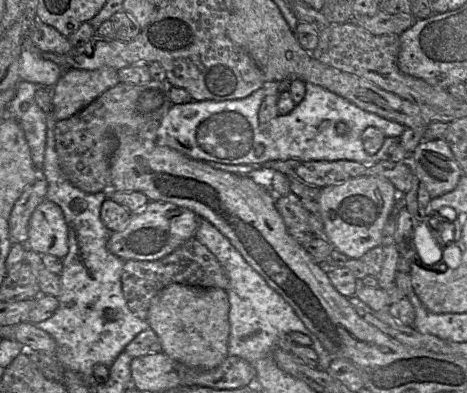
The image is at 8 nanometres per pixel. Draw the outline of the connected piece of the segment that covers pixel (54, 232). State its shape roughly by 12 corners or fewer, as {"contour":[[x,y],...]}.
{"contour":[[44,199],[29,220],[27,247],[63,259],[68,227]]}

